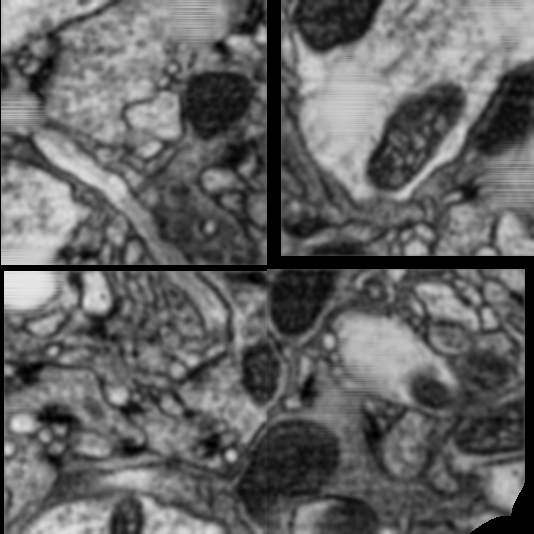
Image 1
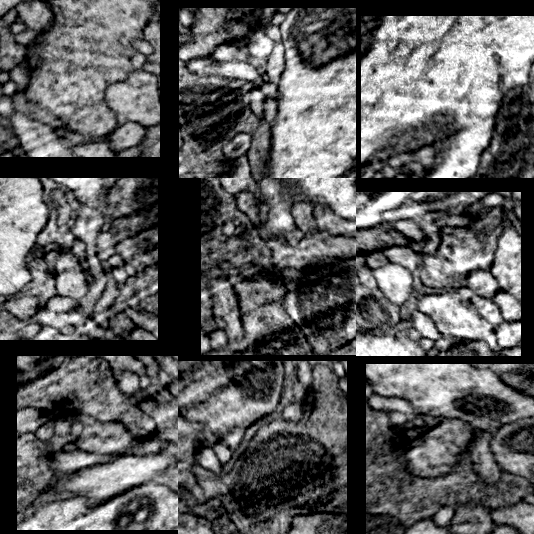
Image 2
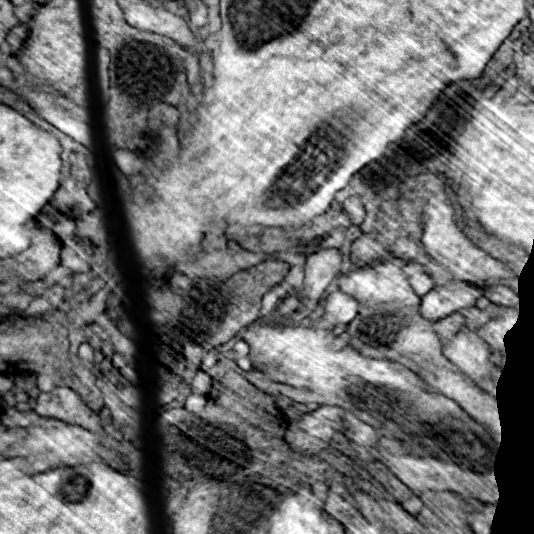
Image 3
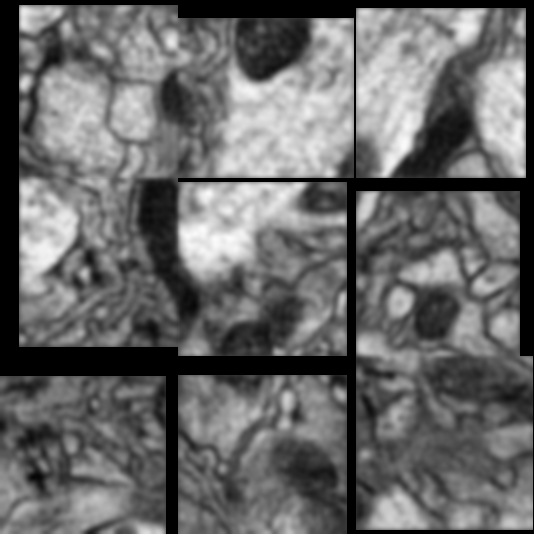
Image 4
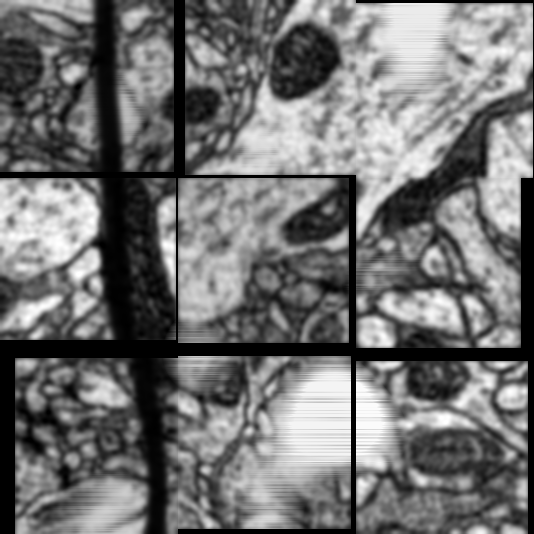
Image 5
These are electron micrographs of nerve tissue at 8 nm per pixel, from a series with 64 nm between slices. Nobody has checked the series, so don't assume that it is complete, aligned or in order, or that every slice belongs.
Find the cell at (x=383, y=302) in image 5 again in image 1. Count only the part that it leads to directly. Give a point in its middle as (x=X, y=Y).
(x=441, y=302)

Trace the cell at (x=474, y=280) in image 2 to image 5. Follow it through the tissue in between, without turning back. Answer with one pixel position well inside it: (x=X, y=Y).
(x=435, y=264)

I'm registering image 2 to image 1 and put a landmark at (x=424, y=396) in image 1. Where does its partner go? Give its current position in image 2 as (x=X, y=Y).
(x=463, y=406)

